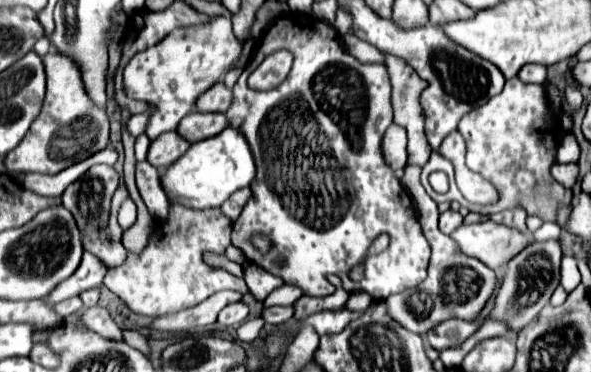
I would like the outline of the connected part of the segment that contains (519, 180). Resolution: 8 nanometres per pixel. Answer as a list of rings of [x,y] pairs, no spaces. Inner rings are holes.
[[[519,77],[509,79],[499,95],[495,95],[489,103],[469,111],[459,121],[459,131],[467,143],[467,167],[487,179],[499,193],[499,199],[491,205],[473,205],[469,203],[453,181],[453,167],[449,161],[433,153],[421,173],[421,183],[433,201],[457,201],[469,211],[477,211],[483,215],[499,213],[507,207],[523,207],[529,215],[539,215],[543,221],[555,221],[557,207],[561,203],[571,203],[571,191],[559,187],[549,175],[551,163],[555,163],[557,155],[557,139],[551,133],[551,125],[543,123],[543,115],[547,113],[547,97],[543,85],[523,83]],[[433,171],[443,171],[449,177],[449,191],[439,195],[429,185],[429,175]]]

